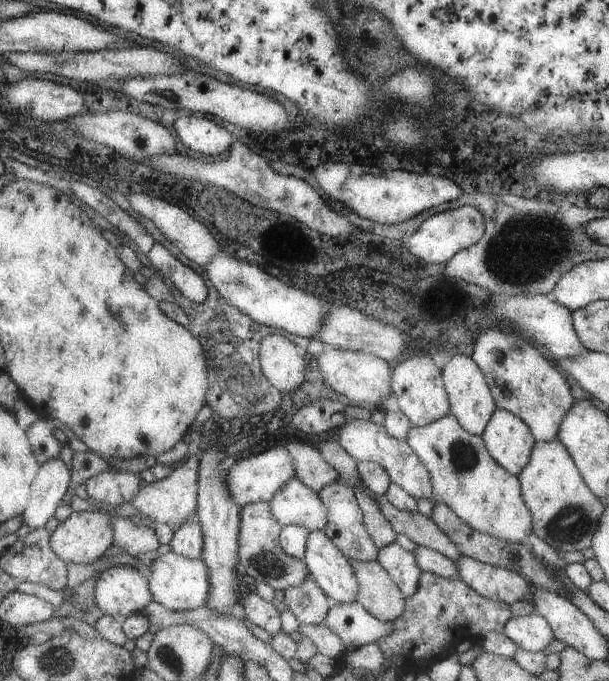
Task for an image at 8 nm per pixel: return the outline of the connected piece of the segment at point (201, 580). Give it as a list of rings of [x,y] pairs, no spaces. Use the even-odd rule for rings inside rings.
[[[171,550],[154,560],[151,568],[149,583],[154,601],[169,611],[191,611],[208,606],[212,590],[211,574],[202,559],[191,559]]]

